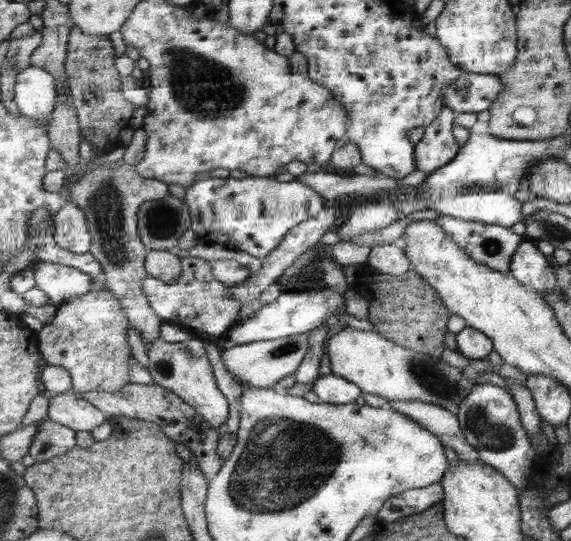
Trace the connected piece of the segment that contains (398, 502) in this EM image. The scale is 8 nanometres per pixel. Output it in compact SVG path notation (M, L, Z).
M431 483L421 489L407 489L385 500L375 514L376 519L390 522L426 510L433 502L442 499L441 483Z

